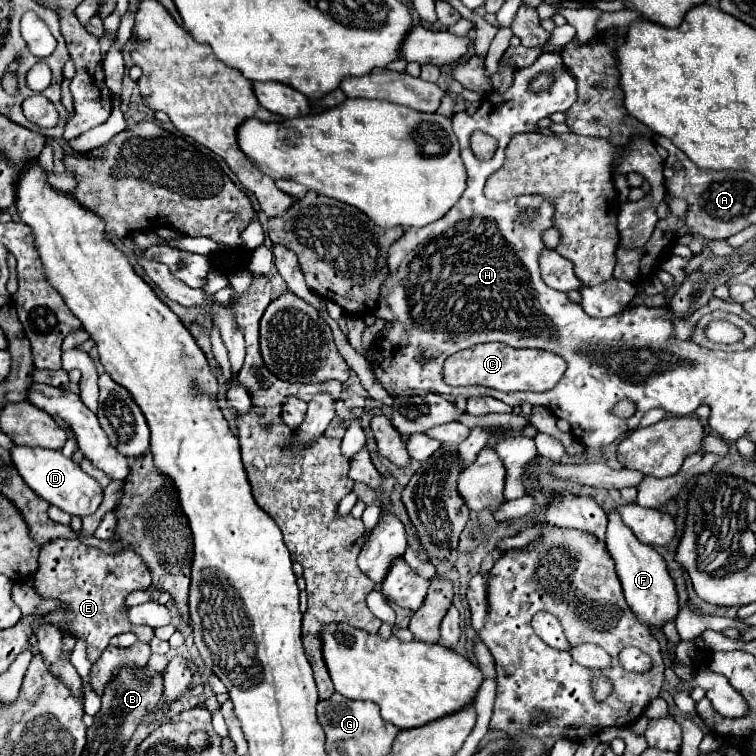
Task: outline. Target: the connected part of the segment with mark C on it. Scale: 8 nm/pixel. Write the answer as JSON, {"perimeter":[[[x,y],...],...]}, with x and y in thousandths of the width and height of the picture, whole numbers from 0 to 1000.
{"perimeter":[[[634,454],[604,464],[589,478],[589,507],[594,509],[642,509],[649,515],[705,515],[726,517],[737,509],[750,488],[750,478],[718,462],[676,462],[668,454]]]}

